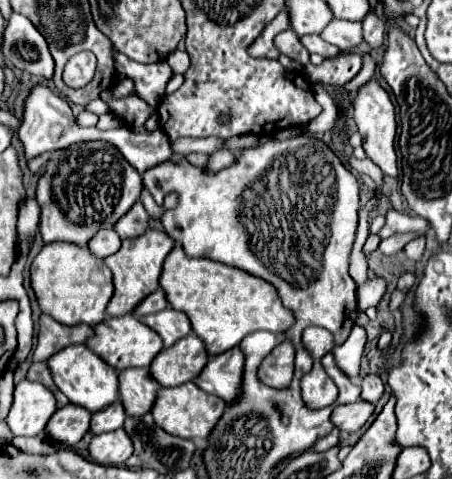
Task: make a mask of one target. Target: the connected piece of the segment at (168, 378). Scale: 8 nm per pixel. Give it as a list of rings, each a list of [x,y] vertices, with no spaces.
[[[191,333],[173,347],[163,349],[153,359],[149,371],[153,377],[157,377],[157,381],[161,381],[161,385],[177,387],[193,381],[207,365],[207,359],[209,355],[205,351],[205,343],[195,333]]]

